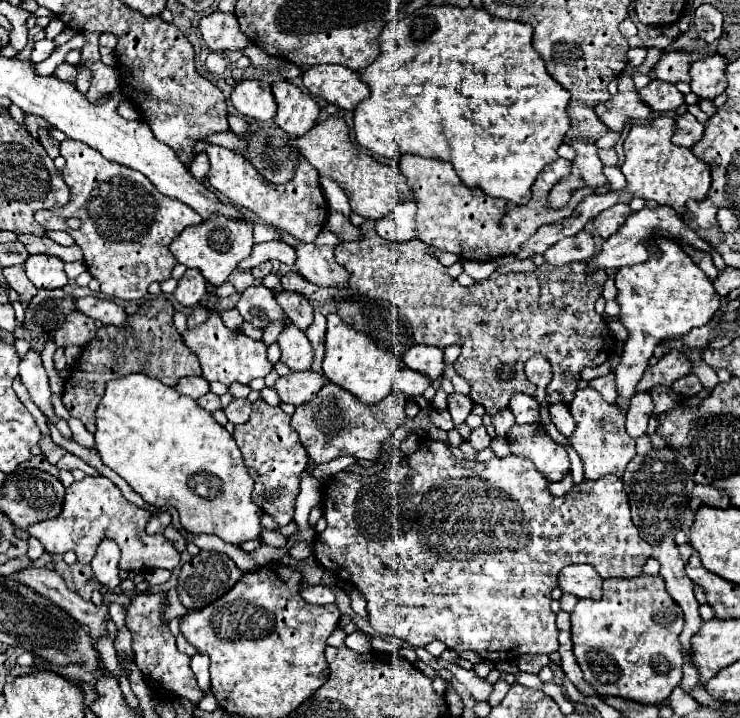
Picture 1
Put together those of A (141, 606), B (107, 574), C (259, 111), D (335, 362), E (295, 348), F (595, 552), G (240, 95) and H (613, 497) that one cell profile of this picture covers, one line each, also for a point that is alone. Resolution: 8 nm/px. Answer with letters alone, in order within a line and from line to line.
A
B
C G
D
E
F H

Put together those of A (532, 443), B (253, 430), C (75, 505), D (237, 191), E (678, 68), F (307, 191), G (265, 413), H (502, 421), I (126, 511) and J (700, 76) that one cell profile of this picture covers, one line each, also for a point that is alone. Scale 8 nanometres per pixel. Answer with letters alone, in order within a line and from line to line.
A
B G
C I
D F
E
H
J

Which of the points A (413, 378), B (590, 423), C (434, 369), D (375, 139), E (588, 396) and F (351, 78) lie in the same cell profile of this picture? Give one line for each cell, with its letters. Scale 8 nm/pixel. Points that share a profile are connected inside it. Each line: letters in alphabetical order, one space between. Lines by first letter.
A
B E
C
D
F

